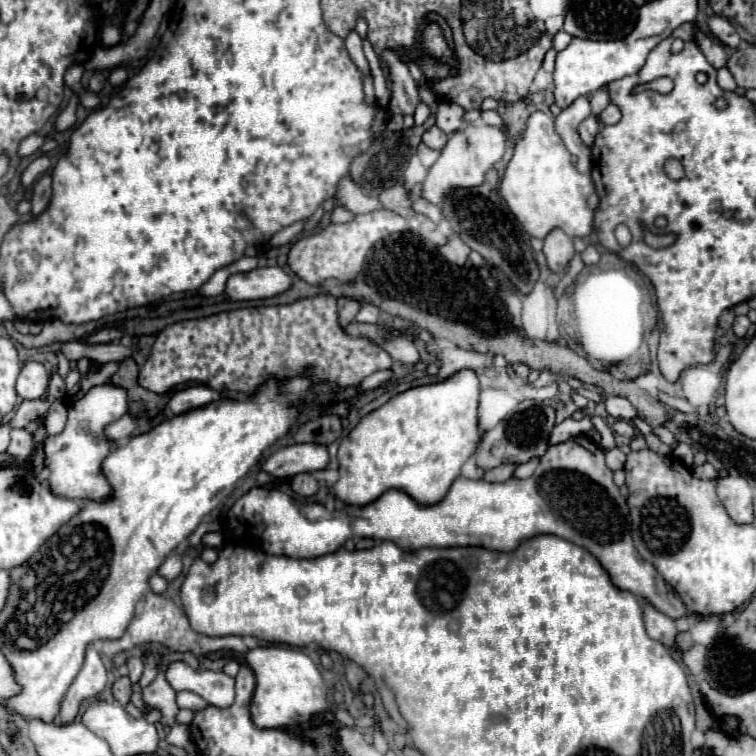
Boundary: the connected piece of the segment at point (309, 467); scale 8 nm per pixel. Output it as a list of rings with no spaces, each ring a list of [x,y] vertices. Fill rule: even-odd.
[[[292,444],[266,458],[262,468],[274,478],[292,478],[302,472],[324,470],[330,462],[324,444]]]

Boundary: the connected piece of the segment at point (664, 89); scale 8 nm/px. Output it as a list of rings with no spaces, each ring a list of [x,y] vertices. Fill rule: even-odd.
[[[662,77],[650,82],[650,89],[660,92],[660,94],[668,94],[674,87],[672,80],[668,77]]]

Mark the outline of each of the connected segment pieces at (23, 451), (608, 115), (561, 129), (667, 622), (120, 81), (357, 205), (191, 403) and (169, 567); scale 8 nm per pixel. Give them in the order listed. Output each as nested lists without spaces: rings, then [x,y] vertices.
[[[14,428],[12,430],[12,440],[6,450],[12,458],[26,460],[32,454],[32,434],[26,432],[24,428]]]
[[[608,104],[608,106],[600,112],[598,120],[604,122],[604,124],[616,124],[616,122],[620,120],[620,110],[618,110],[614,104]]]
[[[580,96],[578,100],[574,100],[574,104],[570,104],[568,108],[564,108],[556,116],[556,132],[564,140],[566,148],[578,158],[576,168],[580,172],[590,172],[590,148],[578,136],[580,122],[584,118],[588,118],[590,114],[592,114],[592,110],[590,110],[588,98],[586,96]]]
[[[652,604],[644,606],[644,624],[646,624],[646,632],[650,638],[662,642],[666,648],[674,648],[674,638],[678,634],[676,624],[672,618],[668,618],[666,614],[658,612]]]
[[[121,66],[115,67],[112,69],[108,80],[115,87],[123,86],[128,80],[127,71]]]
[[[350,172],[338,182],[334,200],[352,214],[364,214],[364,212],[372,212],[372,210],[380,208],[380,202],[376,198],[364,196],[364,192],[358,188],[358,184],[352,182]]]
[[[190,386],[186,390],[180,390],[176,392],[168,406],[174,414],[182,414],[182,412],[188,412],[188,410],[194,410],[194,408],[200,408],[200,406],[206,406],[210,402],[218,400],[218,392],[206,388],[206,386]]]
[[[170,554],[170,556],[162,562],[162,566],[158,568],[158,574],[160,574],[162,578],[166,578],[168,582],[172,582],[180,572],[182,572],[182,556],[180,556],[180,554]]]

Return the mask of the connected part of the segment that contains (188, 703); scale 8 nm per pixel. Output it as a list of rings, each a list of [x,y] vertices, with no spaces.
[[[178,692],[176,694],[176,704],[178,704],[178,708],[188,708],[188,710],[202,710],[202,708],[206,708],[208,704],[206,704],[206,700],[202,700],[198,694],[194,694],[194,692]]]

